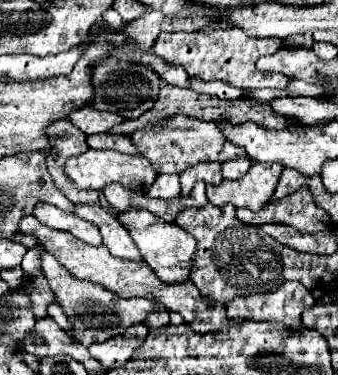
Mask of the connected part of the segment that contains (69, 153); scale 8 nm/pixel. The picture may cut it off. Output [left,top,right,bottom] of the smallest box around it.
[44,119,100,203]

